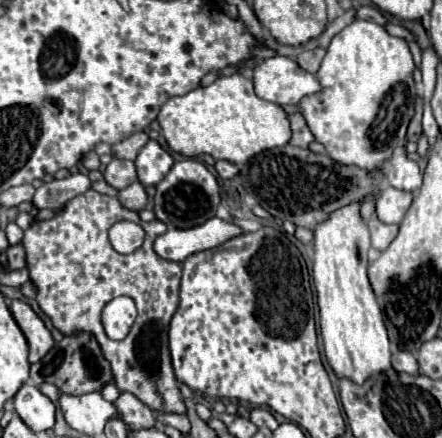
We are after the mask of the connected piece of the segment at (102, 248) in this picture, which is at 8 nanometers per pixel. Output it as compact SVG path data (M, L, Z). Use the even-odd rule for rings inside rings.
M87 190L59 208L51 220L35 220L25 230L23 248L27 252L31 282L37 288L35 300L51 318L53 326L63 336L91 332L105 360L111 364L113 382L121 392L131 392L157 414L187 414L169 354L169 322L179 306L181 264L163 260L153 250L155 238L165 230L167 226L159 220L143 222L119 198ZM125 218L131 222L119 222ZM117 296L133 298L139 312L131 332L123 340L111 340L101 324L105 304Z

